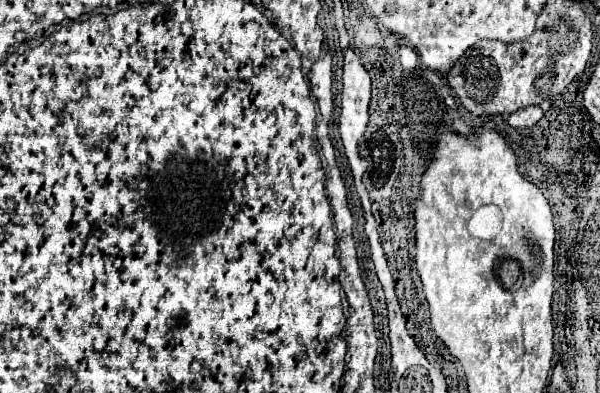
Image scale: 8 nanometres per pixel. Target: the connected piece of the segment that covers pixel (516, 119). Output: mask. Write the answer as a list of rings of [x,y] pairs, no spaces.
[[[530,105],[530,107],[524,107],[524,109],[518,109],[510,115],[508,123],[516,129],[524,129],[524,127],[532,127],[540,117],[542,117],[542,109],[538,105]]]

